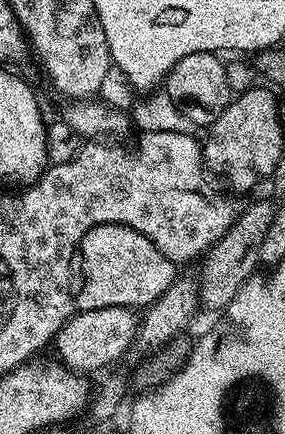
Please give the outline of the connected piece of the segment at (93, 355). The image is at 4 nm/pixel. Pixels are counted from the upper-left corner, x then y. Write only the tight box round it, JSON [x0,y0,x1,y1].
[55,306,139,376]

